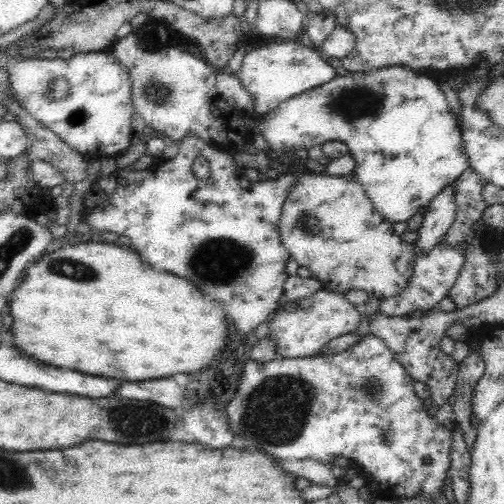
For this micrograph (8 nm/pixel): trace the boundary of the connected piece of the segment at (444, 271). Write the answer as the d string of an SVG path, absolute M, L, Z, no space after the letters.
M442 237L438 244L434 245L434 248L427 253L422 253L417 256L414 264L412 278L410 282L406 284L404 291L392 298L386 298L380 301L377 312L391 316L392 318L404 316L408 312L416 311L429 311L430 309L437 306L437 304L448 295L449 290L456 282L458 273L463 267L464 249L462 247L452 247L446 243L446 239Z

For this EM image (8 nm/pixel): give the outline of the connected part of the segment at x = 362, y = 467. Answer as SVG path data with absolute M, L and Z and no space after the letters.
M368 334L360 339L355 346L348 348L345 352L336 355L318 355L301 359L291 359L286 357L275 358L270 362L262 363L250 360L246 362L241 373L241 379L237 386L234 398L223 405L228 417L228 425L234 436L240 435L250 449L260 449L260 451L274 457L277 460L294 462L295 460L312 459L322 461L322 463L332 463L335 456L344 456L349 459L358 470L364 474L366 486L373 487L373 493L378 493L380 498L391 498L398 496L401 499L412 498L414 495L422 495L426 501L435 501L440 496L445 485L447 472L450 468L450 445L452 444L452 429L442 427L423 407L423 402L414 393L412 387L413 378L406 372L400 361L388 349L387 344L377 336Z

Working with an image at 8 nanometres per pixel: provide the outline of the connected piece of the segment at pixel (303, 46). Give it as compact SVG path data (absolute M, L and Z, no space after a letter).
M288 41L256 46L244 56L241 66L242 69L236 76L242 87L250 92L256 115L266 115L278 108L282 102L312 90L316 86L322 86L337 76L335 63L324 61L307 42L297 44Z

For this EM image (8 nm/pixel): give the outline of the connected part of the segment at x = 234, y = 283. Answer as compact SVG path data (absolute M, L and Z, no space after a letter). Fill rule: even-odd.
M184 136L180 151L172 159L159 160L141 171L132 171L128 167L118 168L108 176L95 180L83 198L81 220L97 232L110 231L128 236L134 250L146 264L192 280L202 292L206 292L206 296L222 300L226 314L230 316L232 326L242 340L278 310L283 284L289 277L285 268L290 258L282 244L278 225L288 192L296 180L296 175L288 173L276 179L262 178L252 182L239 174L232 154L228 156L224 148L208 145L196 136ZM196 154L208 160L208 178L199 179L192 172L191 166Z

